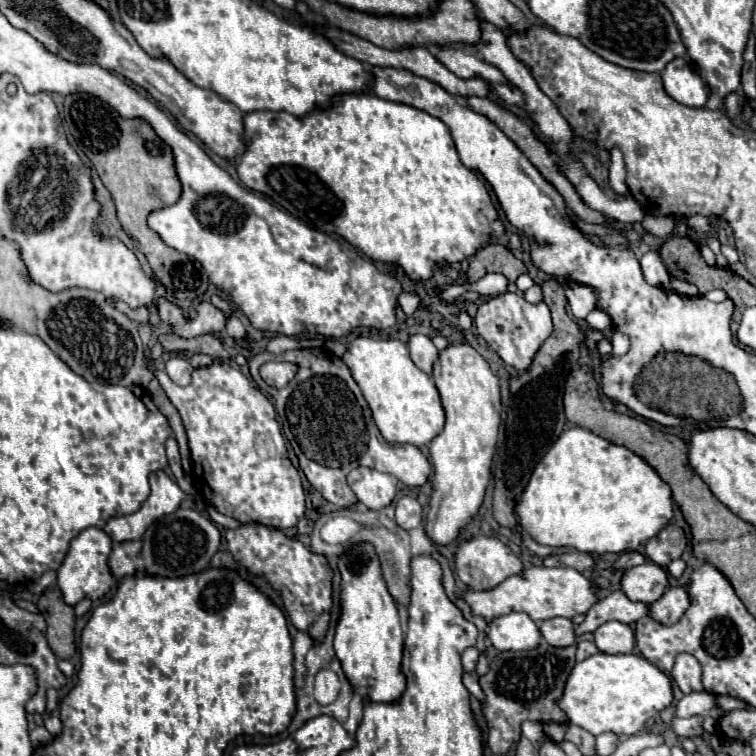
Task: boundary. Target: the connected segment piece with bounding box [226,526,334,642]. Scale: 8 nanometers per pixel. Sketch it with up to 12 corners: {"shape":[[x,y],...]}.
{"shape":[[268,526],[228,530],[228,552],[280,592],[292,626],[322,642],[326,556]]}

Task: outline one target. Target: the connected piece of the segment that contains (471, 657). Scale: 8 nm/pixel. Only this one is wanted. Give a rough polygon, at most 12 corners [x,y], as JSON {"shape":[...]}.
{"shape":[[466,648],[462,654],[464,672],[474,672],[478,650]]}

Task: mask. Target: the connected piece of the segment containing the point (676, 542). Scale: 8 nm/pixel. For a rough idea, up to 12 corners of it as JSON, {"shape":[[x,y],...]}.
{"shape":[[668,524],[648,540],[646,558],[662,568],[686,548],[684,530]]}

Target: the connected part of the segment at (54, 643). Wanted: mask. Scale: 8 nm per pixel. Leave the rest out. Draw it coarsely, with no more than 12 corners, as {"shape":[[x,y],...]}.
{"shape":[[50,586],[38,600],[58,658],[74,646],[74,608]]}

